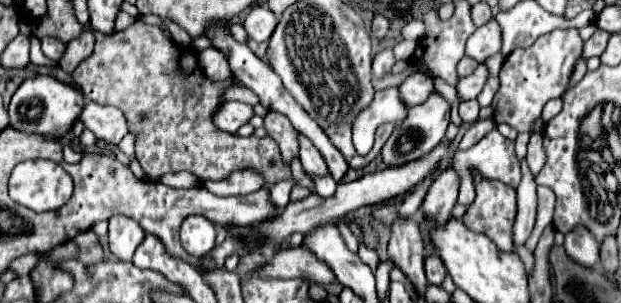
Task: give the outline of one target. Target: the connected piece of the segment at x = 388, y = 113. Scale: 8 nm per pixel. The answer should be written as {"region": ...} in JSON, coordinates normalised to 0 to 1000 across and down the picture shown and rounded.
{"region":[[[628,287],[618,300],[605,300],[599,340],[576,373],[567,413],[567,465],[578,512],[588,515],[599,492],[605,419],[625,399],[651,399],[654,347],[641,320],[641,294]]]}

